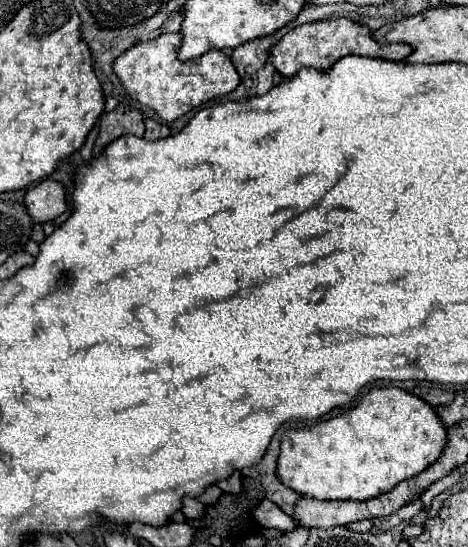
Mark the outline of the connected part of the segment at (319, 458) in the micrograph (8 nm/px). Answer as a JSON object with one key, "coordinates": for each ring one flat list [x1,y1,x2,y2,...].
{"coordinates":[[374,387,356,407,336,415,328,421,318,421,306,427,288,429,282,435,280,443,280,457,276,465,276,477,282,485,294,489,300,495,314,497,314,499,372,499,380,493,390,491,400,481,422,473,430,463,434,463,444,447,446,447,446,427,436,415,434,407,426,401,406,393,398,387]]}

